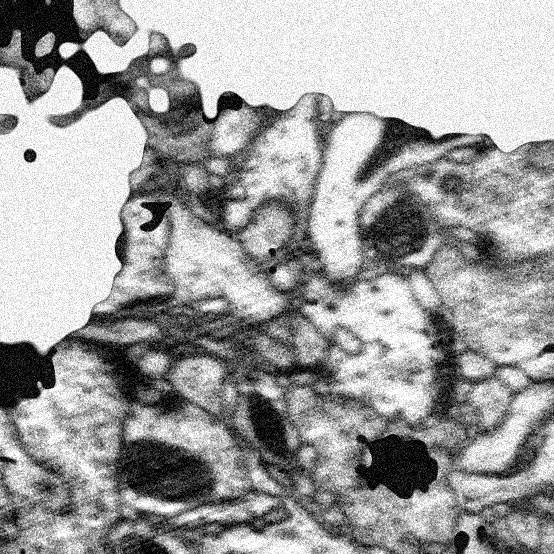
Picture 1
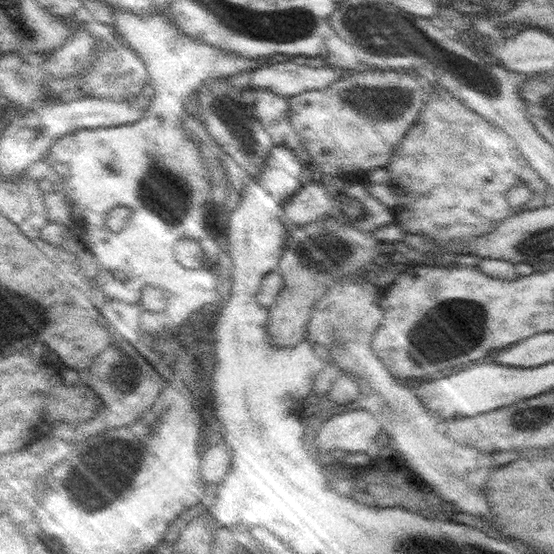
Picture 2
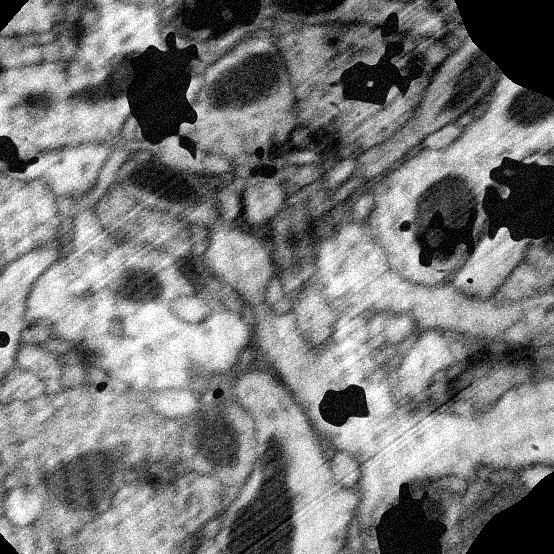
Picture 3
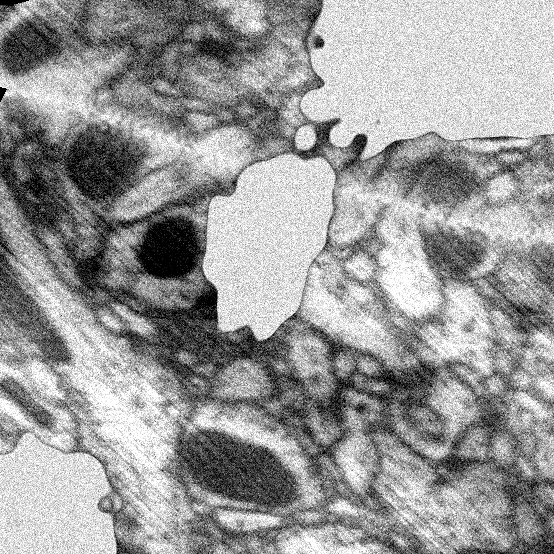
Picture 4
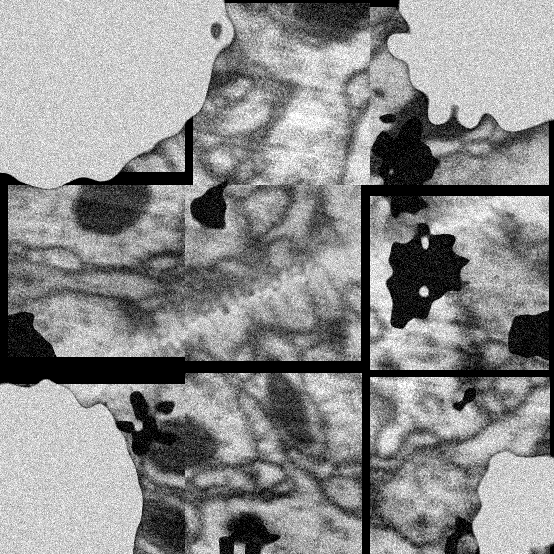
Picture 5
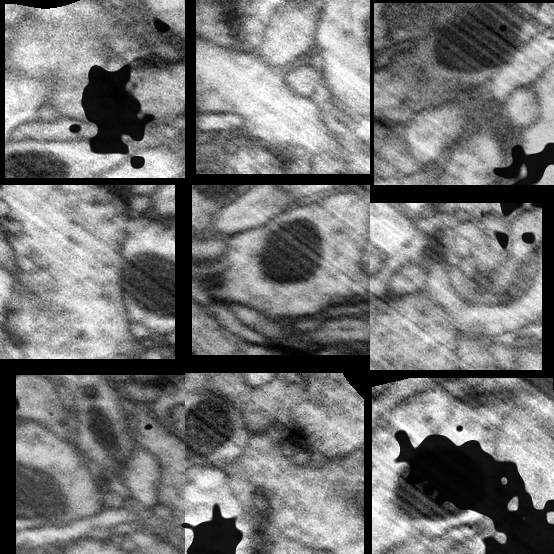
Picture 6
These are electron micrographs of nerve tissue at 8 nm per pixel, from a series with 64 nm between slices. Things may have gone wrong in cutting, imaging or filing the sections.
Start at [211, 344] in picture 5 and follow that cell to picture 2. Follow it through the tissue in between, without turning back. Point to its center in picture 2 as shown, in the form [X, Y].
[308, 203]

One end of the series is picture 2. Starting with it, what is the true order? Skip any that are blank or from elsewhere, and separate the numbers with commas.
2, 3, 5, 1, 6, 4

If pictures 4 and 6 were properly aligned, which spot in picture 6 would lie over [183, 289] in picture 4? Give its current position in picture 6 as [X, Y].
[309, 291]

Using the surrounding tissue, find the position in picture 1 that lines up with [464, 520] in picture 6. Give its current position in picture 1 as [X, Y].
[463, 141]

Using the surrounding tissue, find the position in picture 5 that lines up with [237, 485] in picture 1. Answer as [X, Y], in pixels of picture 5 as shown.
[247, 455]

